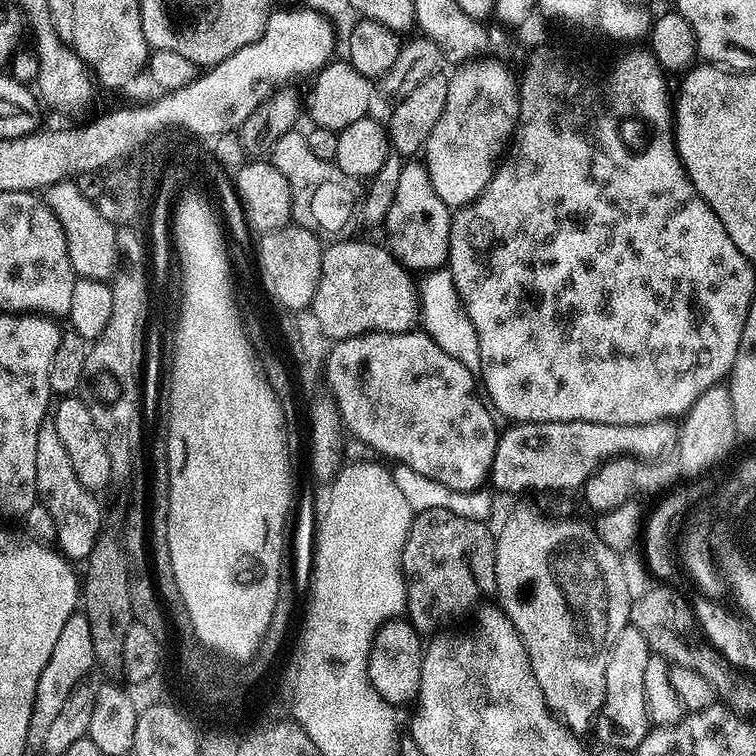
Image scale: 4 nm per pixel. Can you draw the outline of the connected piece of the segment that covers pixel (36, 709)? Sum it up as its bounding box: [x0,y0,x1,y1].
[28,610,97,746]

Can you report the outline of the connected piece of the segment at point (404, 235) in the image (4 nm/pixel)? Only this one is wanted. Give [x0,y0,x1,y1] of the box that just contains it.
[382,158,453,274]

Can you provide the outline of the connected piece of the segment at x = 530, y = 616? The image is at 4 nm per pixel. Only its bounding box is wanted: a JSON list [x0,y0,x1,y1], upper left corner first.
[494,516,632,734]

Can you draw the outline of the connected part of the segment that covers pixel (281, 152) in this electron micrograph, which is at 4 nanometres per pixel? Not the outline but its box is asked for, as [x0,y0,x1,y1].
[270,130,362,233]

